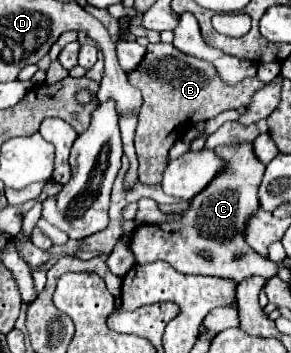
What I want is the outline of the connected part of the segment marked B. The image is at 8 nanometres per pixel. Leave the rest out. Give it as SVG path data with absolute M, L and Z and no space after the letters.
M148 44L148 54L144 56L140 68L128 74L132 86L136 86L142 96L142 114L136 128L136 156L140 162L138 180L142 184L160 184L162 172L168 164L168 150L184 132L202 120L210 120L224 110L244 110L252 94L264 84L258 78L246 78L238 84L224 84L216 68L204 60L182 54L172 44Z

